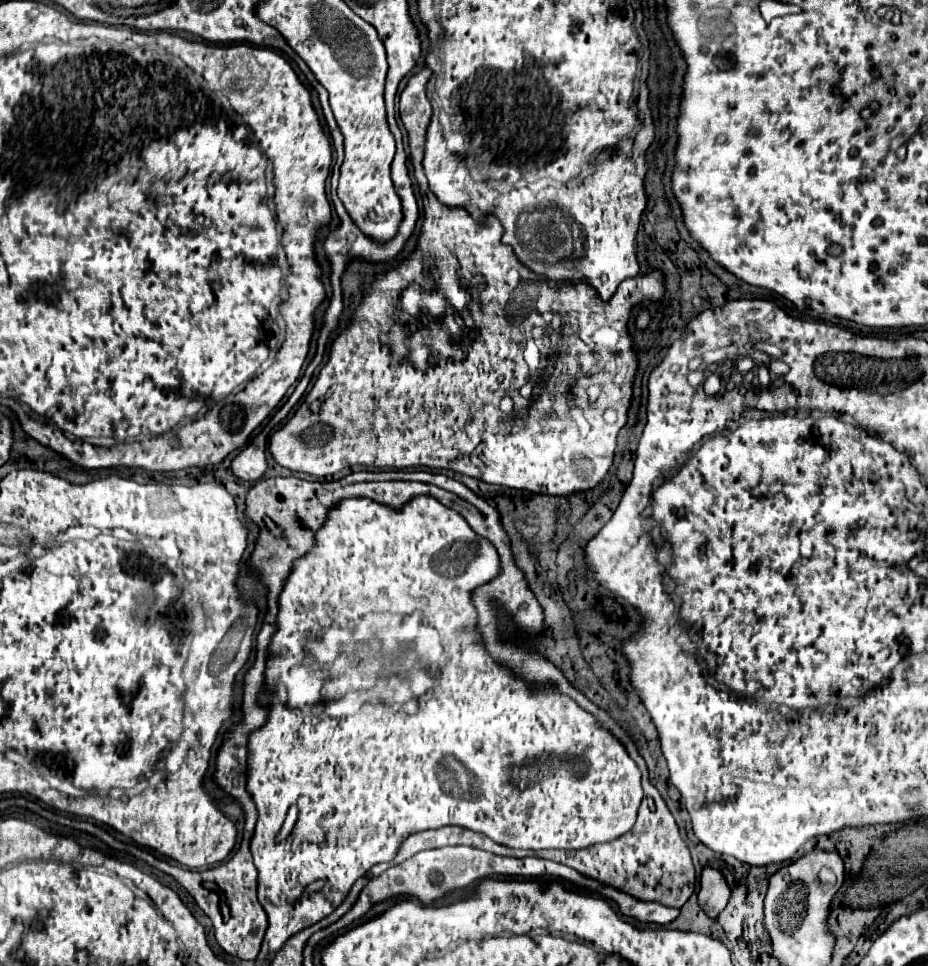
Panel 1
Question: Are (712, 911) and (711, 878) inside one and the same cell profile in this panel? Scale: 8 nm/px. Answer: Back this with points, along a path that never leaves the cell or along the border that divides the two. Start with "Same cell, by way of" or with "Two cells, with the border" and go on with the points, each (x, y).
Same cell, by way of (715, 894)

